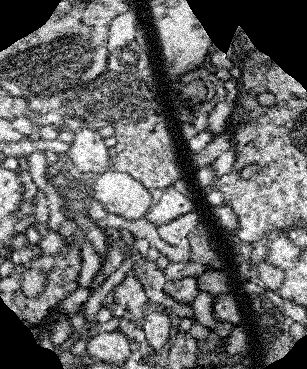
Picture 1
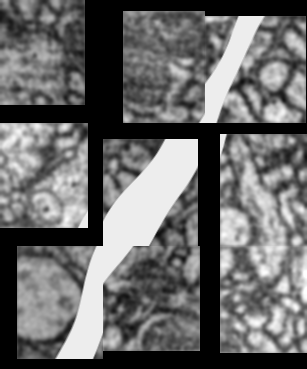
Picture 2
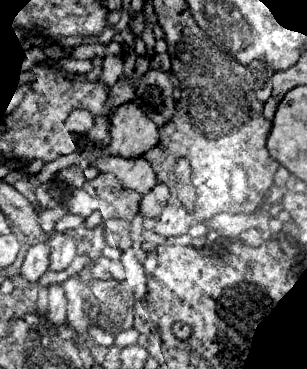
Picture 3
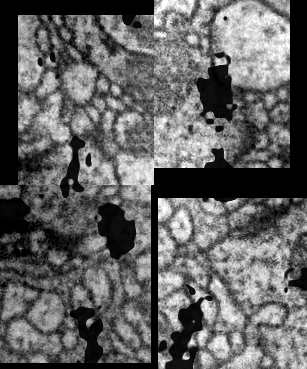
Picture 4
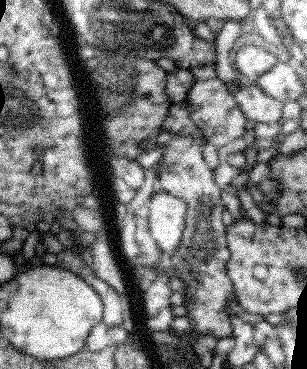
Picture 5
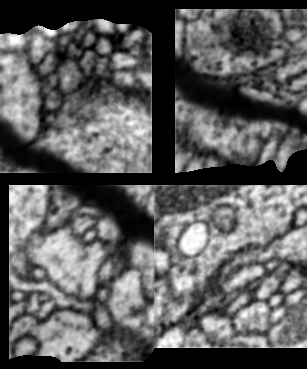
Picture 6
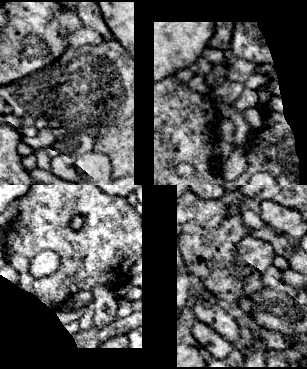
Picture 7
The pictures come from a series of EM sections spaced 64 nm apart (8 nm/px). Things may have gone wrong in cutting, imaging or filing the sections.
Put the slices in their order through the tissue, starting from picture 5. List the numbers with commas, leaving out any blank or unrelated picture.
5, 2, 1, 3, 4, 7, 6

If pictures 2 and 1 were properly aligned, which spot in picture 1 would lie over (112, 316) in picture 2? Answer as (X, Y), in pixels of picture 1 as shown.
(135, 47)

